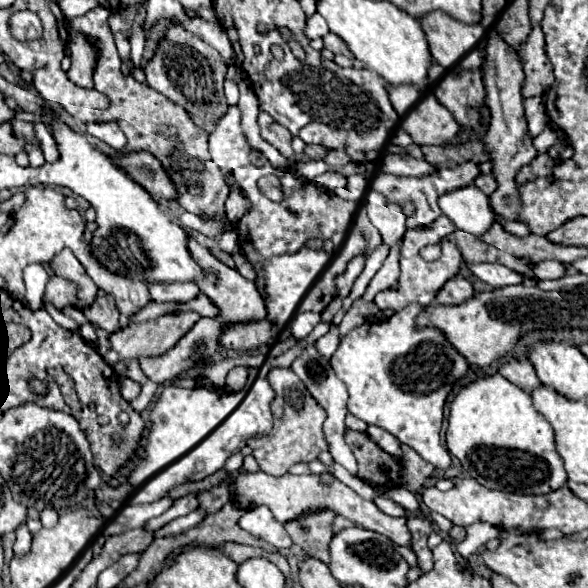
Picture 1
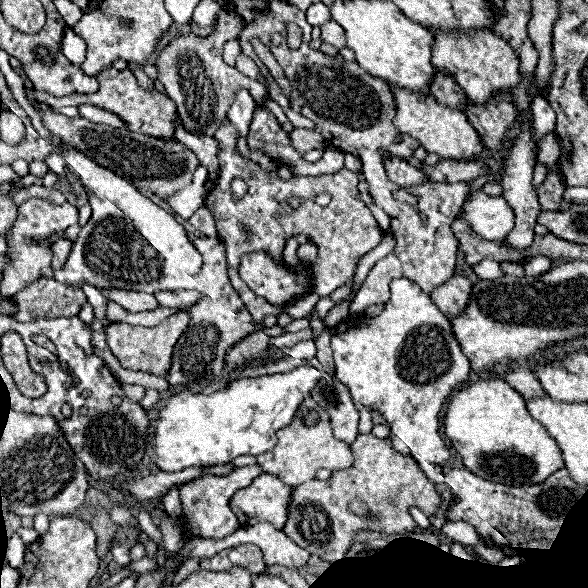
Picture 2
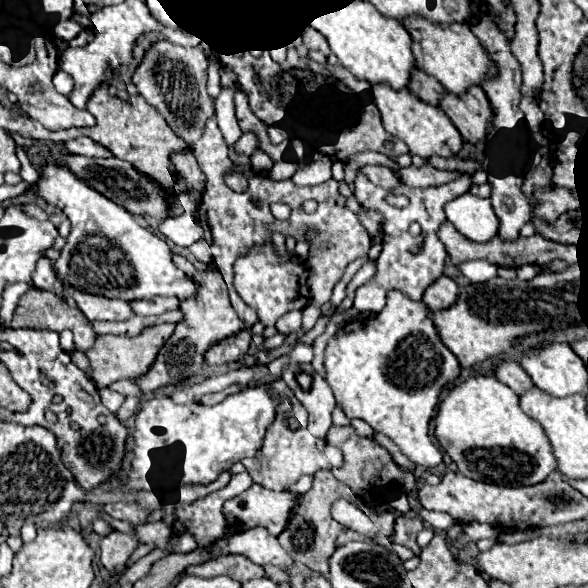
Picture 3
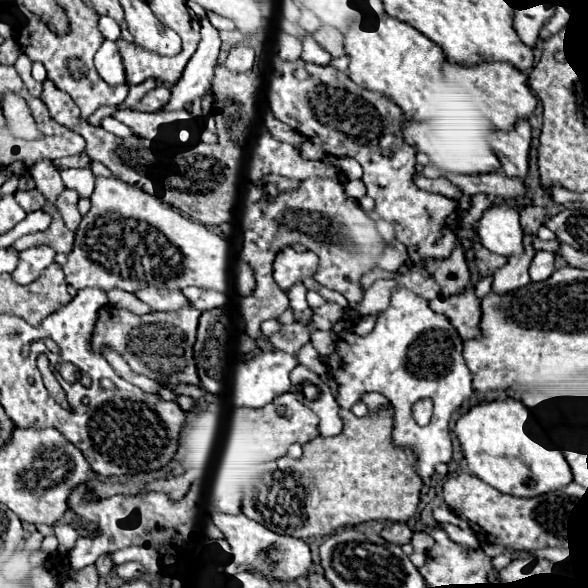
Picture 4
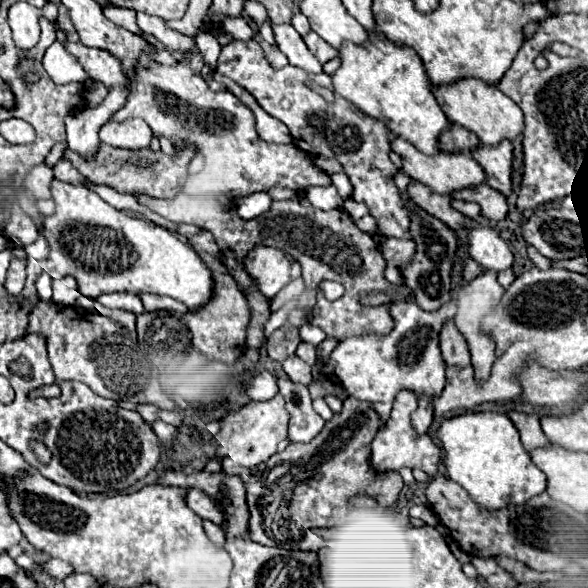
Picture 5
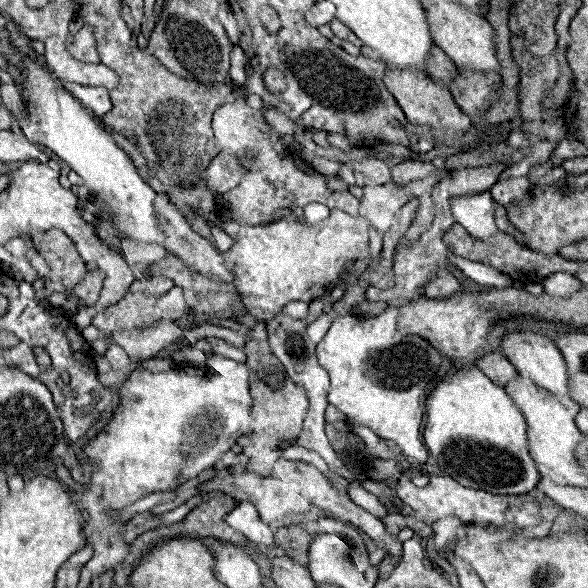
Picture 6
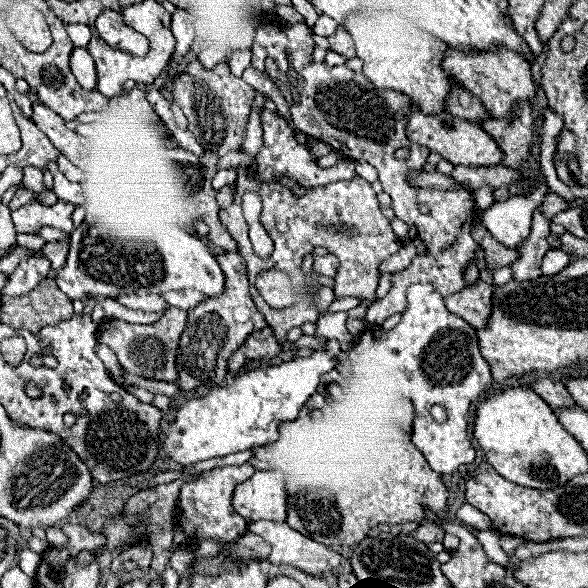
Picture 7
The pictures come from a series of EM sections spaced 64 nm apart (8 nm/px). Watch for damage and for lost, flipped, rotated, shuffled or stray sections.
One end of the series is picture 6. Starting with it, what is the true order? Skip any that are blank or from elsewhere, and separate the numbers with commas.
6, 1, 3, 2, 7, 4, 5

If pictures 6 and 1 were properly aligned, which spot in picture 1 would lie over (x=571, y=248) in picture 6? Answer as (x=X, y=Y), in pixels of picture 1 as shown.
(x=560, y=235)

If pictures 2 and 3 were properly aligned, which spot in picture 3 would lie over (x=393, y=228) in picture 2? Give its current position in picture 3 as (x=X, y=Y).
(x=383, y=233)

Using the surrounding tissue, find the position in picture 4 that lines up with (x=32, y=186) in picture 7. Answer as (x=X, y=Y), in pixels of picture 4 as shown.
(x=39, y=175)

